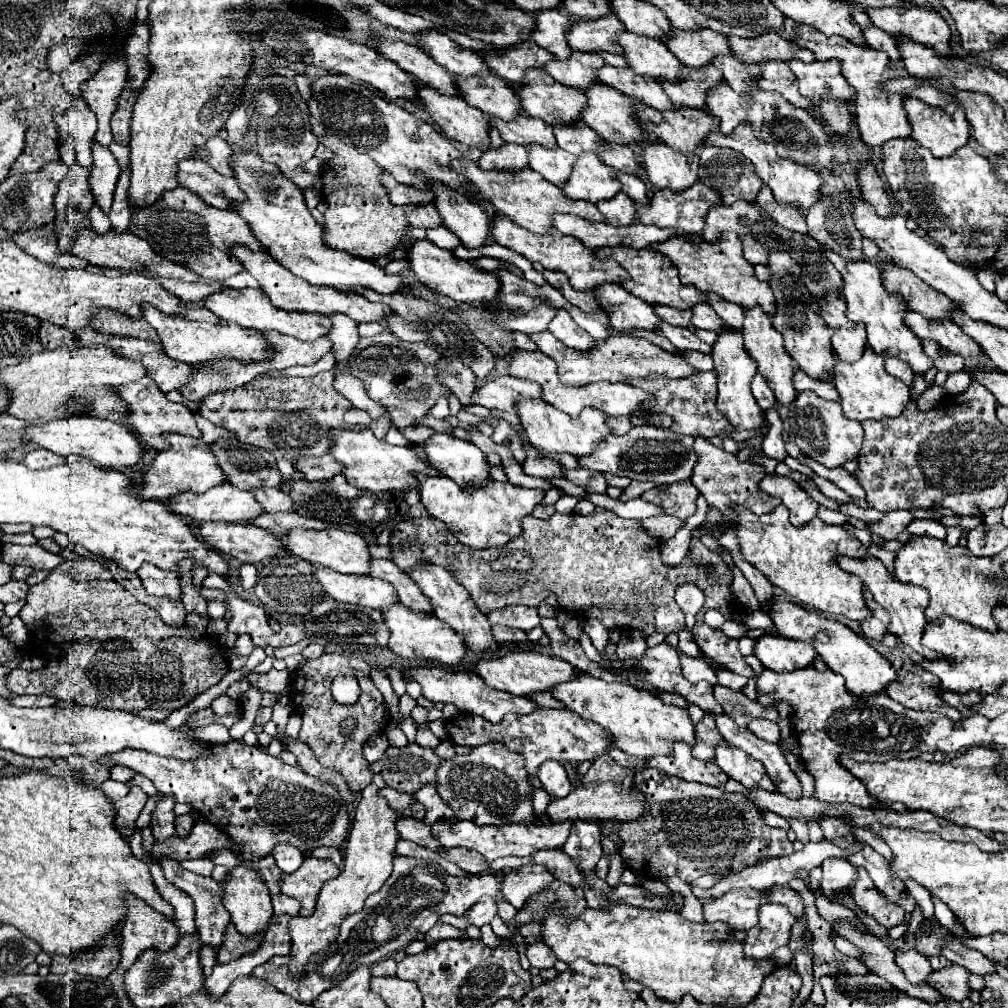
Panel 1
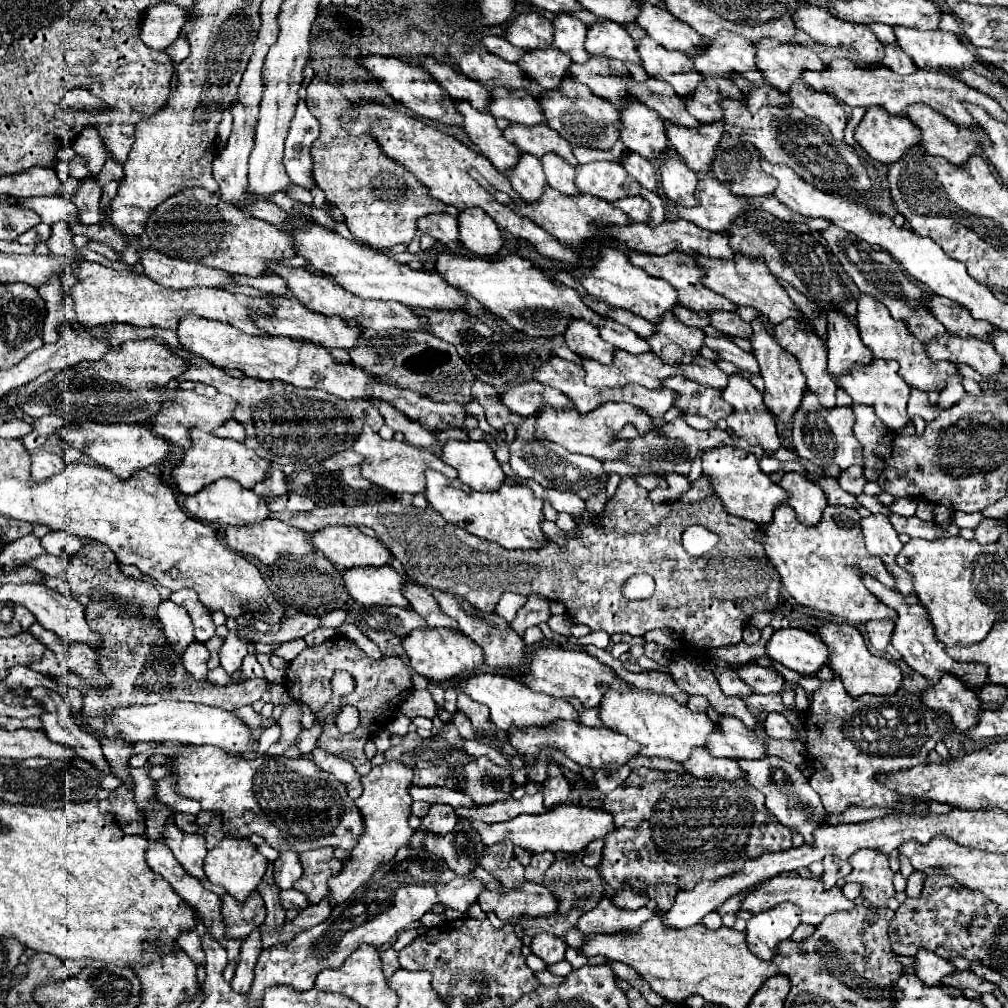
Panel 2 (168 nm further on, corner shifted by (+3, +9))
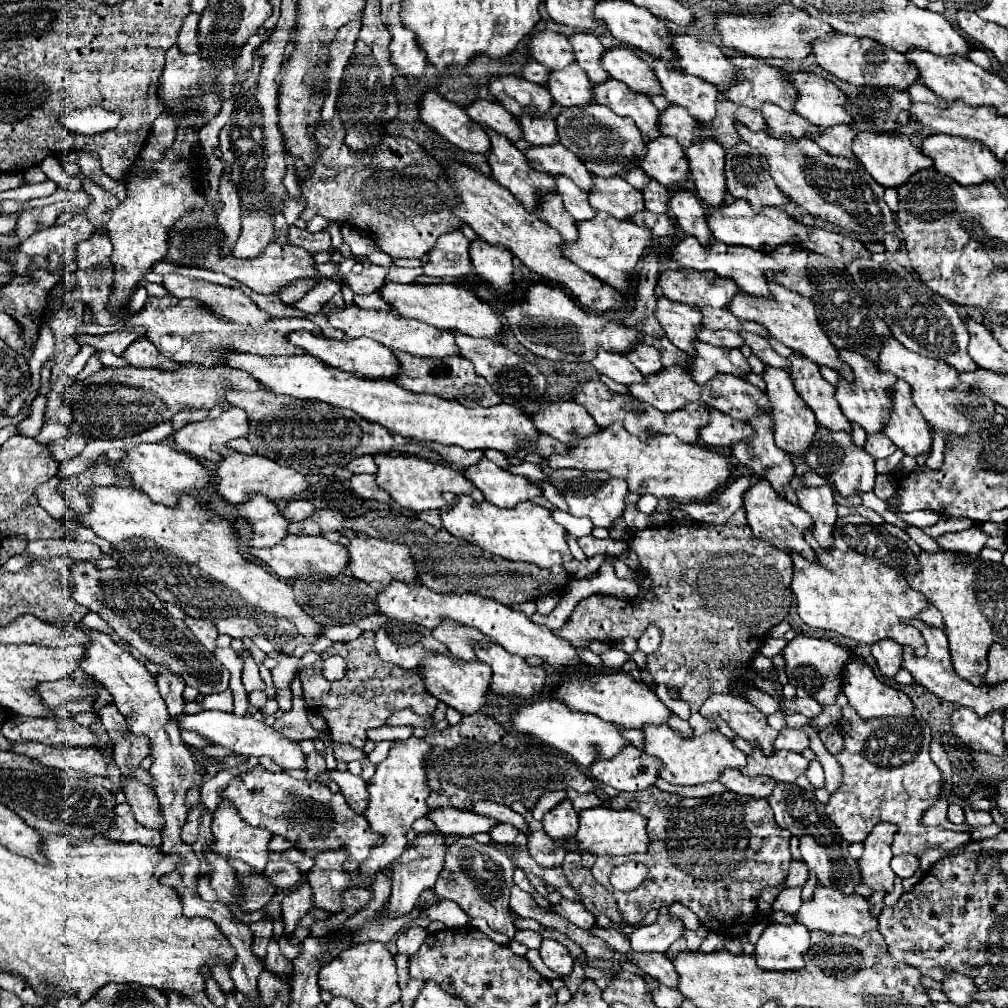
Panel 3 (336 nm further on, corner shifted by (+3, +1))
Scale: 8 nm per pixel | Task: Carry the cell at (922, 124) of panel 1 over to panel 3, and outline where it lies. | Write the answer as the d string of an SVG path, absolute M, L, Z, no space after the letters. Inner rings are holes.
M931 135L923 141L923 153L933 159L933 167L941 171L943 175L949 175L959 185L981 185L985 181L1003 181L1007 175L1007 169L1003 167L1003 161L995 159L995 155L979 141L969 141L961 137L951 135Z

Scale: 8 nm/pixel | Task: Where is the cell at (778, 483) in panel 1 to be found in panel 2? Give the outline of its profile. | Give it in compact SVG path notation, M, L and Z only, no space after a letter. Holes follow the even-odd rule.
M785 473L779 487L789 491L787 503L795 509L799 523L815 525L821 519L823 507L827 507L827 497L817 483L799 473Z

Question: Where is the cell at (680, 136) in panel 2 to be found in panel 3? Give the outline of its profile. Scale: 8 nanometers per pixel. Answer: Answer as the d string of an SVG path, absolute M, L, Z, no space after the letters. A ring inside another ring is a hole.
M715 139L695 143L685 151L691 175L699 197L709 207L721 207L727 201L727 179L725 179L725 149Z

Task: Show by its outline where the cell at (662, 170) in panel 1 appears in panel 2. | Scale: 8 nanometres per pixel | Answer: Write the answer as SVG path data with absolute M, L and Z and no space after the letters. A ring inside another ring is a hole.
M679 157L663 161L659 165L659 171L661 171L661 187L669 201L683 205L683 207L697 205L693 197L697 181L699 181L695 171L691 171Z

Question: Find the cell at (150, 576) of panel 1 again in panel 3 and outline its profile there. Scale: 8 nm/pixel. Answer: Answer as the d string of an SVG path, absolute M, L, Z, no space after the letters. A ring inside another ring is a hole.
M187 617L185 623L187 623L187 627L191 627L193 635L207 647L207 651L213 653L213 651L215 651L215 639L217 639L217 635L219 635L217 629L215 629L215 625L213 625L211 621L193 619L193 617Z

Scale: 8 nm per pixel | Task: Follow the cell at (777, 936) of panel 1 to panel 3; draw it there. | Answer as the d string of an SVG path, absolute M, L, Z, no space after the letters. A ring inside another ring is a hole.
M771 923L755 945L757 965L765 971L803 969L803 955L811 949L809 931L801 923Z

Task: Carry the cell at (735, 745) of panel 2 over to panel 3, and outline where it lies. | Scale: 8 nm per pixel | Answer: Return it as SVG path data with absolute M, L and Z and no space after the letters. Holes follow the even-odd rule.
M753 749L753 755L749 755L749 765L743 767L743 773L749 777L765 775L777 781L793 783L797 777L801 777L809 761L801 753L791 753L791 751L775 751L773 755L765 755L759 749Z

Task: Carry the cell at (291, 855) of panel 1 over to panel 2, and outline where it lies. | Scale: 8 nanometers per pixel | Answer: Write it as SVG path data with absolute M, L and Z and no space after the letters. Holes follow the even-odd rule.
M281 851L279 857L275 859L275 883L281 889L291 889L291 885L299 879L299 875L303 873L301 863L299 863L299 855L295 851Z

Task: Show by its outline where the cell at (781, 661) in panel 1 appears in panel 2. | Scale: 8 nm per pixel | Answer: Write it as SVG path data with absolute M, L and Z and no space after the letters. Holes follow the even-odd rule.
M779 629L767 643L767 655L801 675L815 675L827 663L827 645L805 629Z

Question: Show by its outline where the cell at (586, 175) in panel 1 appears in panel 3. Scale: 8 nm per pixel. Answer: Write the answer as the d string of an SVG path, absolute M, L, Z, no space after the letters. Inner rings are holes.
M595 177L595 191L589 193L589 203L595 211L605 211L615 219L631 219L645 209L641 191L633 189L623 177Z

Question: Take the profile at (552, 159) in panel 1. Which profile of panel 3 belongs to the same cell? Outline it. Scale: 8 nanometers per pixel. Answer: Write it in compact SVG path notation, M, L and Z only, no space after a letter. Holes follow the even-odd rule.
M555 177L555 181L557 181L557 187L559 187L559 195L561 195L563 203L565 203L565 209L577 221L587 221L587 219L595 217L595 211L591 209L589 201L587 201L587 193L583 189L579 189L567 177Z

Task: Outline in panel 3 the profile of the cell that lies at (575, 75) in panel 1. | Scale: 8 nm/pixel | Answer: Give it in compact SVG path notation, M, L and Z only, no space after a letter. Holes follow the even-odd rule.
M615 79L595 85L593 95L597 103L611 107L615 115L631 117L647 139L657 139L661 135L659 111L651 103L651 99L643 99L643 95L635 95L635 91L631 91L629 87L623 87L623 83Z

